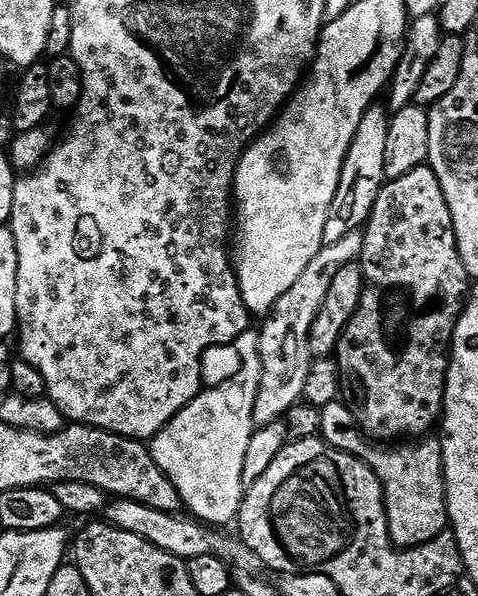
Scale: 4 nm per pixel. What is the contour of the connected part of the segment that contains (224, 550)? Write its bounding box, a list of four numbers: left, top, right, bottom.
[104,499,259,571]

